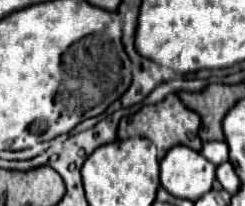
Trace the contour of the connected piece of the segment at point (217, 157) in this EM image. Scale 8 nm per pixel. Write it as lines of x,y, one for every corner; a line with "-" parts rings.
206,142
200,152
214,166
220,166
220,164
224,164
228,160
228,144
226,142

